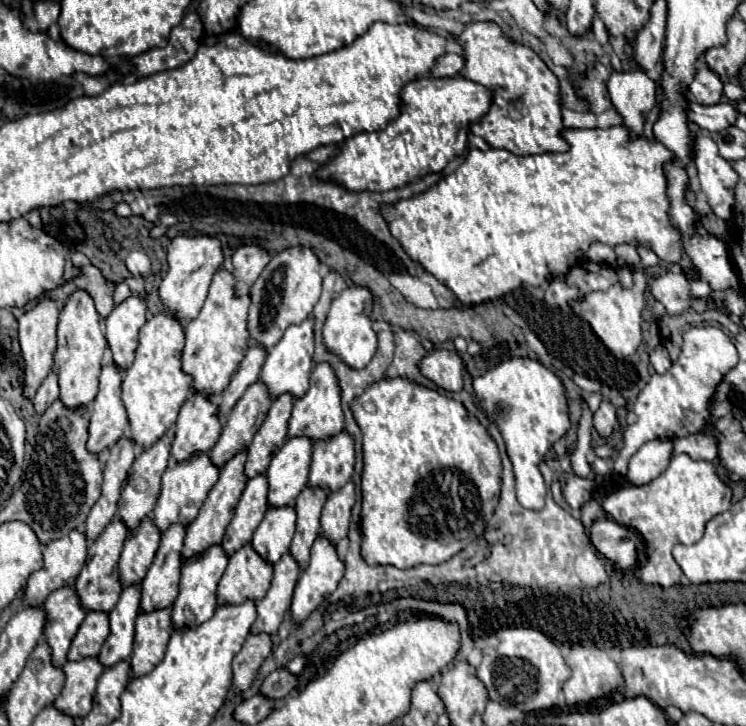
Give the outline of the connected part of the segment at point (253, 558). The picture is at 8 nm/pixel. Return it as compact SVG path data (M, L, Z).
M251 545L241 547L229 557L227 569L219 581L219 603L231 601L231 605L239 605L239 601L263 599L271 585L271 573L273 567L263 561Z

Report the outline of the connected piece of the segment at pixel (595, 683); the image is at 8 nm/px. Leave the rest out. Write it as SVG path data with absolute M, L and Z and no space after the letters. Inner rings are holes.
M573 647L565 659L571 677L563 687L567 705L581 705L609 695L621 685L617 663L597 647Z

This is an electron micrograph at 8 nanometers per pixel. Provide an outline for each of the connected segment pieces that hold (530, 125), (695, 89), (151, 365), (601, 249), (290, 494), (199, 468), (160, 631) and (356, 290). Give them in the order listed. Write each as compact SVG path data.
M493 21L465 23L459 39L463 41L465 59L465 67L459 75L487 87L493 95L489 113L483 115L481 121L471 123L471 133L483 137L491 147L507 149L515 155L561 153L569 149L561 137L559 81L537 53L515 43Z
M701 67L693 83L689 85L689 93L701 105L717 105L723 97L723 83L715 71L711 71L709 67Z
M173 315L151 317L139 333L139 347L135 351L135 361L123 377L123 403L129 415L129 439L141 449L149 449L175 425L181 405L185 403L191 377L181 371L181 351L185 343L185 333Z
M593 243L593 245L587 249L585 259L587 259L587 261L593 261L593 263L605 263L605 265L609 265L609 263L615 261L615 253L613 253L613 249L611 249L609 245Z
M291 437L271 459L265 473L269 483L269 507L293 505L307 485L313 445L307 437Z
M193 455L185 463L171 463L161 477L161 491L159 491L159 497L157 497L153 515L151 515L157 529L163 533L173 523L181 523L187 527L197 517L197 513L199 513L207 493L215 485L217 477L219 477L219 469L211 463L209 455Z
M171 609L143 613L135 621L135 641L131 655L131 673L151 673L155 665L163 659L163 649L167 649L167 637L171 637Z
M347 287L339 297L333 299L327 319L323 323L325 347L353 369L363 369L377 351L377 333L373 331L369 317L371 309L373 309L373 295L367 287Z

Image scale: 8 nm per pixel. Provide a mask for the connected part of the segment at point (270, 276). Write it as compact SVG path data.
M291 247L273 255L249 291L251 307L247 317L247 329L251 341L261 345L263 349L271 349L273 345L277 345L289 325L299 325L309 317L315 303L319 301L319 295L319 259L309 247Z

